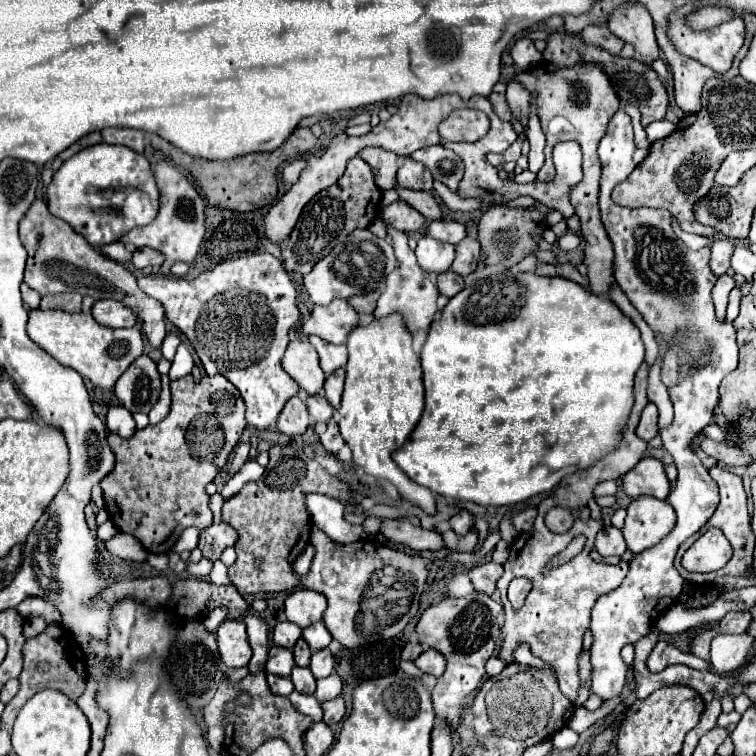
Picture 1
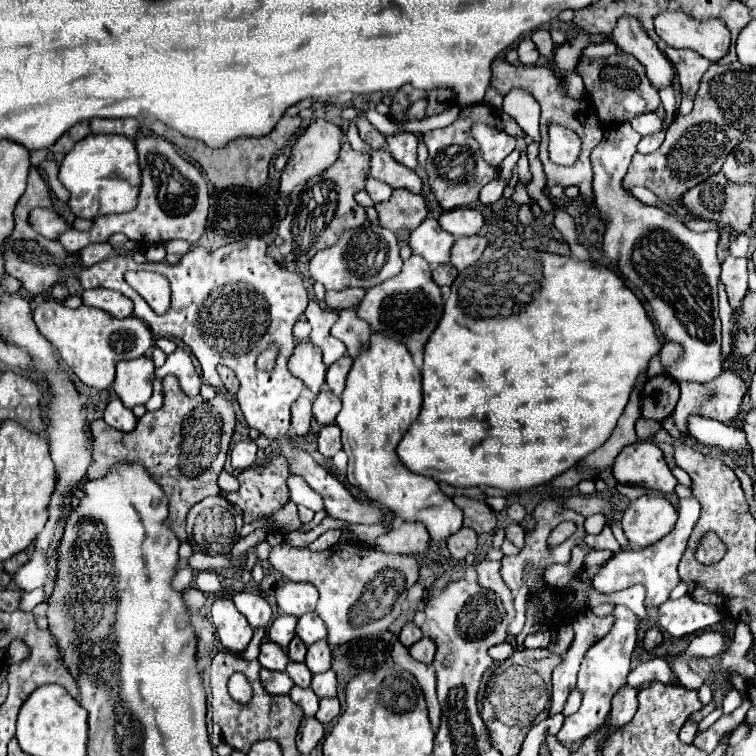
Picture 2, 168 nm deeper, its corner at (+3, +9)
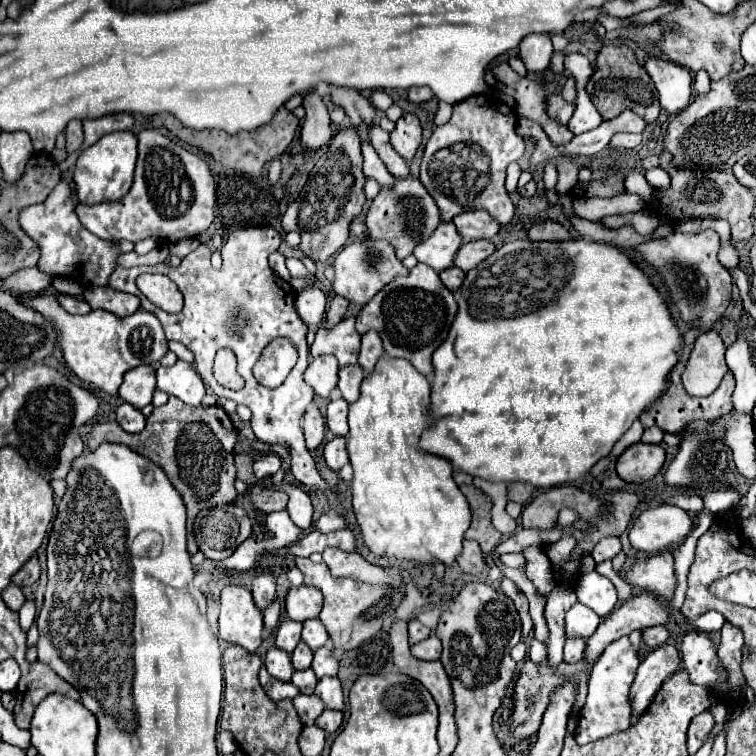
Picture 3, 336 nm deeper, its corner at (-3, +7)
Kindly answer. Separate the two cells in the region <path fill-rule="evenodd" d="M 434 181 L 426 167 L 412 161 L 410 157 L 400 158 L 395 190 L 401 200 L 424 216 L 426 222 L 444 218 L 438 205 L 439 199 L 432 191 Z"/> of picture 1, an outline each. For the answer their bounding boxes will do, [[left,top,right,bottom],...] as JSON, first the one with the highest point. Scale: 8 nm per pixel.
[[397,157,434,192],[395,187,444,221]]

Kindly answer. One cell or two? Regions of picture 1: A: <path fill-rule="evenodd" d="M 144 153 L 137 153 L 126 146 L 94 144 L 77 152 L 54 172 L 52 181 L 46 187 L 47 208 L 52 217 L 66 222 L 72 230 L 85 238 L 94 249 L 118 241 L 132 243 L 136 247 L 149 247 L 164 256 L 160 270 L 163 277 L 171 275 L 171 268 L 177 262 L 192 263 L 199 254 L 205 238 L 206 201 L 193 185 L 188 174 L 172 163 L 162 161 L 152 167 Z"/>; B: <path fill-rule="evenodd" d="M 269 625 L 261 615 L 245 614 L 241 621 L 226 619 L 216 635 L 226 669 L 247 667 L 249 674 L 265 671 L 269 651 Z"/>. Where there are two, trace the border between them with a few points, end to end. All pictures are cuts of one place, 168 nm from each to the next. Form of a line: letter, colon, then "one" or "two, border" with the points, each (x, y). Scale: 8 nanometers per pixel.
A: two, border (153, 167), (159, 194), (159, 209), (153, 221), (131, 229), (122, 239)
B: two, border (243, 620), (248, 636), (248, 644), (251, 649), (247, 666)

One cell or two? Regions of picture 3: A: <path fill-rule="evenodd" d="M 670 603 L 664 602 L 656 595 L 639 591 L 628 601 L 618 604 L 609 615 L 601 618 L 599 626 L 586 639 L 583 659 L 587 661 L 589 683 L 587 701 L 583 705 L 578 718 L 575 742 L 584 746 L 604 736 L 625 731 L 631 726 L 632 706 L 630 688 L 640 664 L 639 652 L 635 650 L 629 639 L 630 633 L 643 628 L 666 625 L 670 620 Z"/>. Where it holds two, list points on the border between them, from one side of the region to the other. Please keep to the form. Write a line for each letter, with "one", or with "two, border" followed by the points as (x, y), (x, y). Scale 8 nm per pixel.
A: two, border (628, 636), (623, 635), (613, 640), (589, 668)

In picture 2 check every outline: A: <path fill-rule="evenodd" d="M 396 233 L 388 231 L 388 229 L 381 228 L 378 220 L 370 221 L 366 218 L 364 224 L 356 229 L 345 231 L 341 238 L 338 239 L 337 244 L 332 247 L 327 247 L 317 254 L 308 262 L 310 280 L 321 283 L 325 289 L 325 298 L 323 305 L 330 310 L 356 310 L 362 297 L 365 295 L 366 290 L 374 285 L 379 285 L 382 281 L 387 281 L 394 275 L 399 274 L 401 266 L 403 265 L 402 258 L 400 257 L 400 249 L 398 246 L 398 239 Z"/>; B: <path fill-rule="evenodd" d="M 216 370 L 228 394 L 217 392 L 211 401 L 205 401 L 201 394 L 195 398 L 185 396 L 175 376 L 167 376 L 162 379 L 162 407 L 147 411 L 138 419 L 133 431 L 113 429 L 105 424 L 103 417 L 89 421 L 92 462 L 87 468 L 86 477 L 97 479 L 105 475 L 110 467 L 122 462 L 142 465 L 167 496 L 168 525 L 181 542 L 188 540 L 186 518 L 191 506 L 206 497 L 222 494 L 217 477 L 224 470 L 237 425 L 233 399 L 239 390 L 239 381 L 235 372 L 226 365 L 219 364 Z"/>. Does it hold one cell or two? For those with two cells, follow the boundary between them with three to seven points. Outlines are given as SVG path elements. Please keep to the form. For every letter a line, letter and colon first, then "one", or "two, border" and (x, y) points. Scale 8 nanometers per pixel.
A: two, border (326, 290), (340, 290), (346, 287), (359, 287), (365, 290)
B: one

